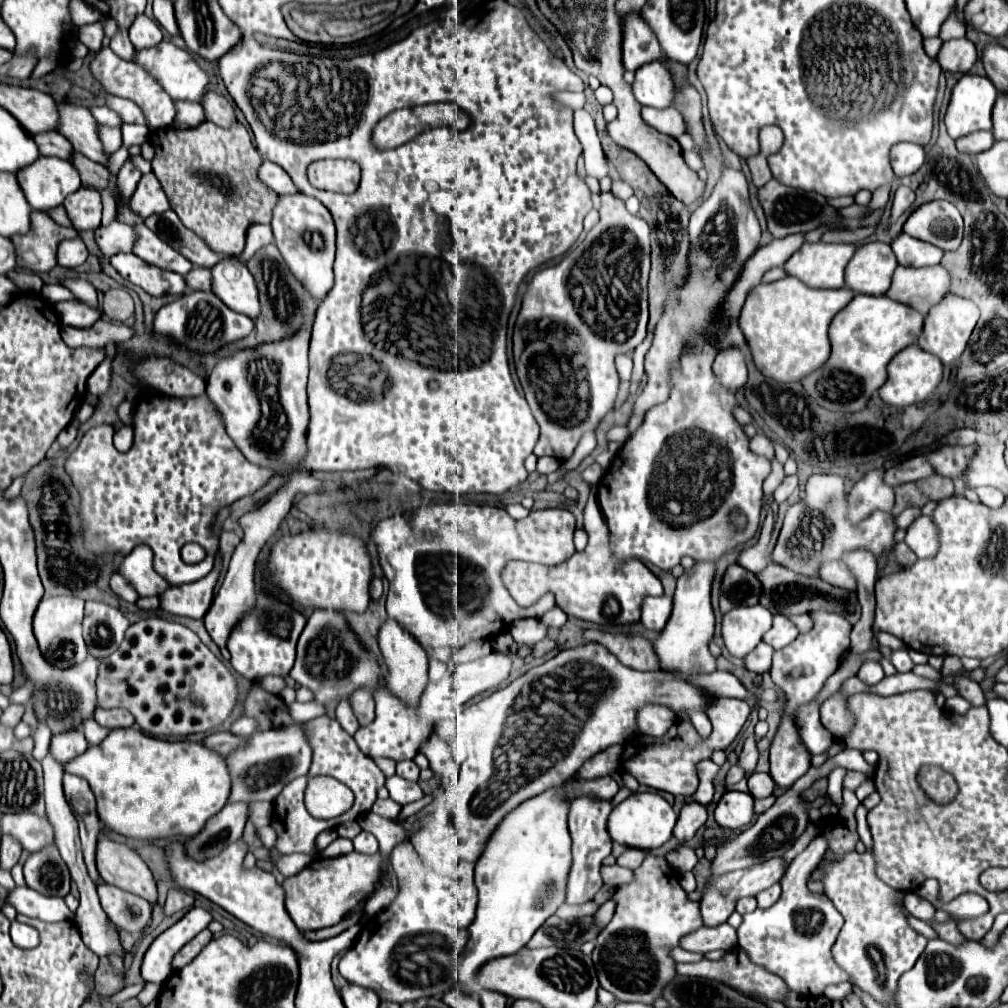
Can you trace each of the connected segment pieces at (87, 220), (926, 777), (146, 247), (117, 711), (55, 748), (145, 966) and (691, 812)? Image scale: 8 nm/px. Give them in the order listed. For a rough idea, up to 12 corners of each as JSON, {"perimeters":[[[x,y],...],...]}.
{"perimeters":[[[80,188],[64,208],[80,230],[96,230],[102,220],[102,196]],[[922,768],[918,782],[937,804],[951,802],[956,781],[942,768]],[[144,224],[134,228],[134,254],[186,276],[192,264]],[[96,708],[94,720],[104,728],[134,724],[126,708]],[[82,730],[52,736],[58,762],[74,760],[90,744]],[[190,908],[146,950],[140,974],[162,984],[172,974],[172,956],[212,922]],[[688,802],[676,822],[680,844],[694,838],[706,822],[706,808]]]}

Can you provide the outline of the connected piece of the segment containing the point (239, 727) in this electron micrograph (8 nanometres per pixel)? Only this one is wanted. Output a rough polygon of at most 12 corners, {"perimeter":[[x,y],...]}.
{"perimeter":[[242,716],[230,732],[248,738],[258,732],[256,720]]}

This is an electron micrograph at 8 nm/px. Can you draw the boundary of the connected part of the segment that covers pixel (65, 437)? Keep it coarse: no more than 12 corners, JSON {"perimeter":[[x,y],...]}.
{"perimeter":[[68,426],[58,434],[56,442],[60,448],[76,440],[78,428]]}

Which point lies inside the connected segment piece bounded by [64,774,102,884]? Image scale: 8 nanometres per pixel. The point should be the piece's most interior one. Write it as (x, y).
(80, 797)

